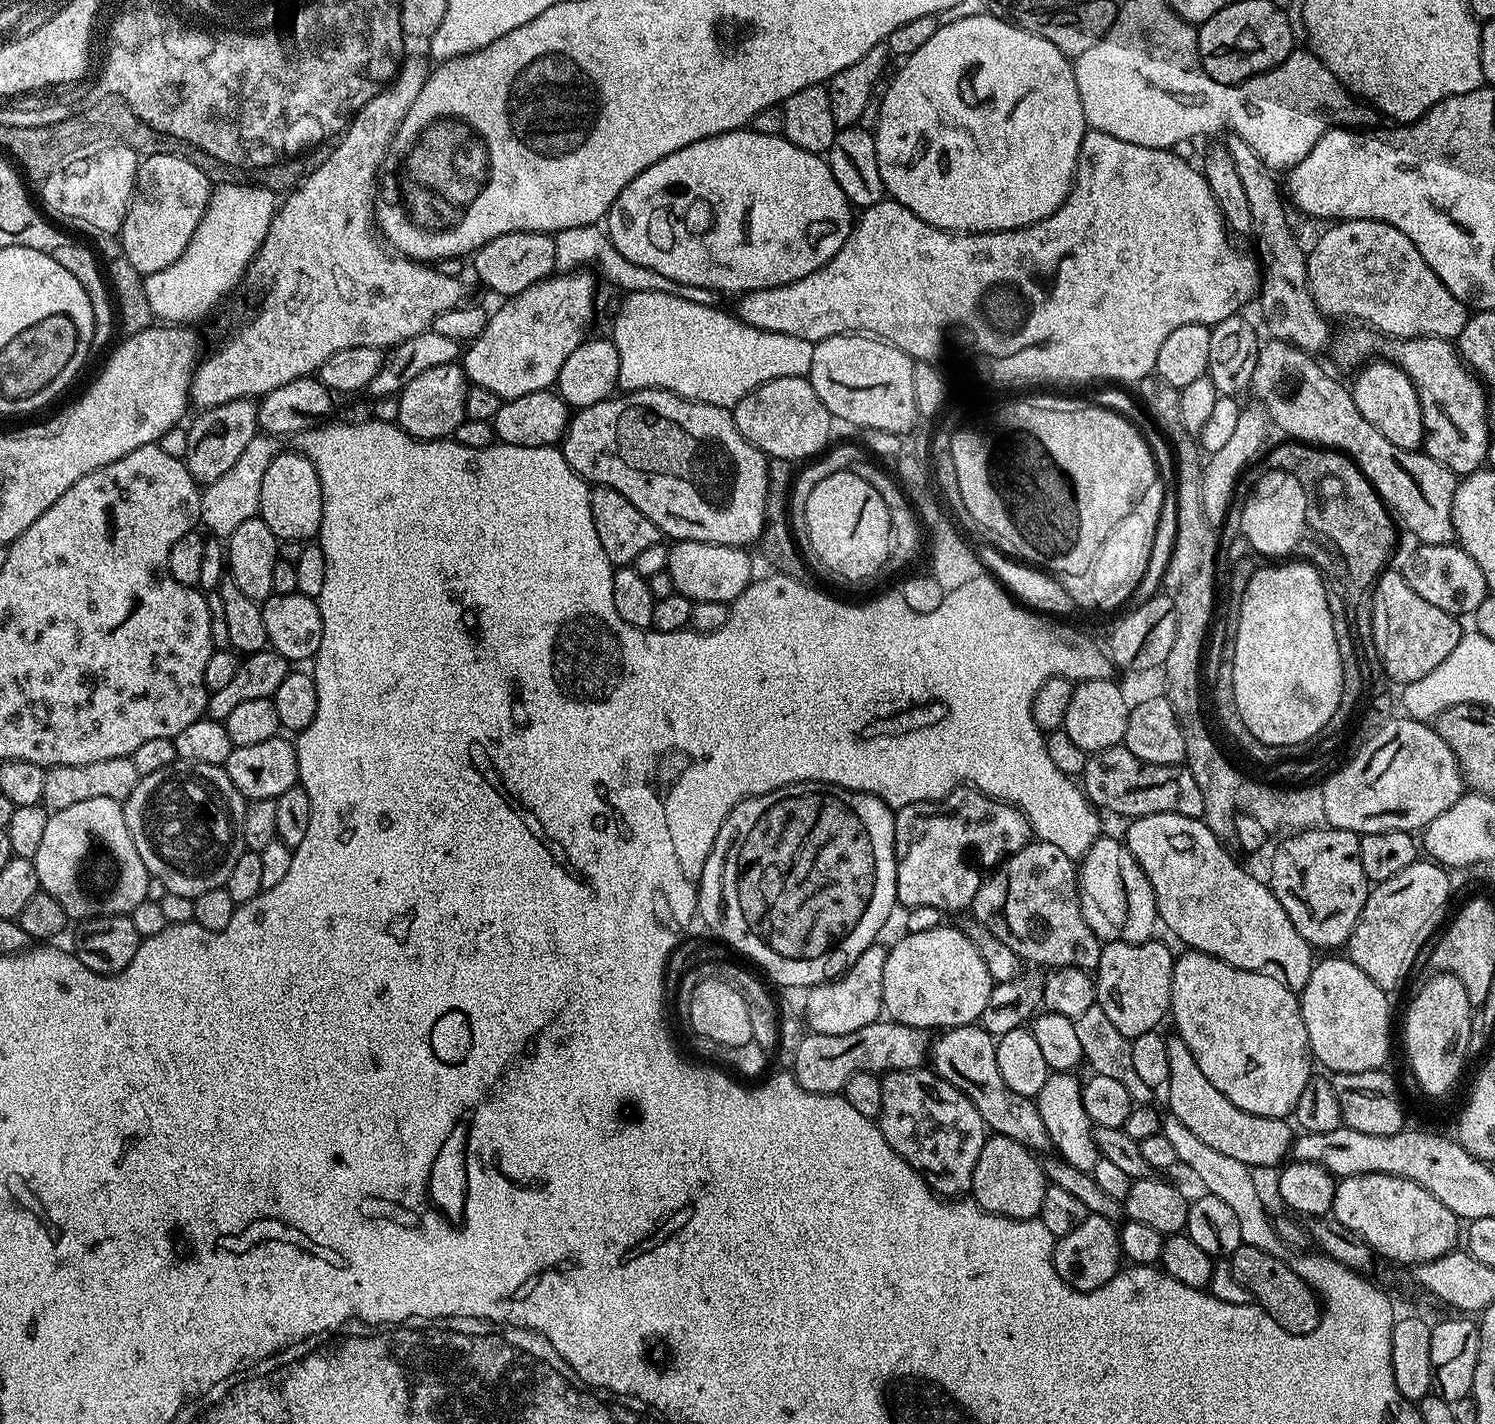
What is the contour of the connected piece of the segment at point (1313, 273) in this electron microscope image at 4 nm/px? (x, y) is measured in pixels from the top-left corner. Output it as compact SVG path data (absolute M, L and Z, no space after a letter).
M1342 220L1333 223L1316 240L1312 252L1307 253L1308 293L1320 315L1329 321L1361 320L1372 328L1392 336L1396 340L1409 340L1415 336L1433 336L1443 340L1455 341L1462 334L1470 315L1469 309L1461 300L1454 298L1450 290L1426 266L1426 258L1418 254L1418 246L1402 234L1392 224L1381 220Z

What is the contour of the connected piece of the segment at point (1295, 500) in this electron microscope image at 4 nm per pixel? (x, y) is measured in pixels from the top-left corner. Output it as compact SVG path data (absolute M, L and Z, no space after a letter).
M1269 469L1264 472L1249 492L1247 500L1243 501L1241 535L1256 551L1272 556L1268 558L1284 558L1292 548L1299 547L1306 533L1303 517L1306 511L1305 485L1287 469Z

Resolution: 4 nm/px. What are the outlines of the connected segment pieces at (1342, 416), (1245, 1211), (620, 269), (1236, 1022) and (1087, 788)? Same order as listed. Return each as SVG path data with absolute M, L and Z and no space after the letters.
M1272 340L1265 343L1258 353L1258 384L1268 388L1276 379L1280 372L1290 379L1296 380L1296 393L1293 396L1276 396L1266 404L1270 413L1270 420L1285 432L1285 437L1291 438L1296 442L1314 444L1322 448L1339 450L1346 454L1347 459L1352 460L1364 477L1375 487L1376 493L1385 504L1396 508L1404 515L1404 524L1417 536L1420 544L1451 544L1456 540L1456 527L1452 521L1452 507L1454 506L1454 494L1458 477L1455 472L1449 472L1443 464L1439 464L1435 455L1424 453L1424 450L1413 450L1394 446L1390 438L1385 438L1383 434L1378 434L1366 418L1358 411L1358 406L1354 406L1354 398L1347 387L1344 388L1332 376L1327 376L1318 365L1315 364L1313 357L1300 348L1293 347L1292 344L1285 344L1283 340Z
M1170 1114L1163 1117L1162 1133L1174 1146L1179 1161L1183 1165L1194 1168L1194 1171L1201 1176L1205 1182L1207 1195L1222 1198L1222 1202L1226 1202L1226 1206L1230 1206L1230 1210L1234 1210L1235 1216L1238 1217L1238 1228L1242 1230L1241 1244L1256 1246L1268 1254L1287 1261L1290 1256L1288 1255L1290 1246L1276 1233L1273 1217L1268 1217L1268 1212L1264 1209L1264 1200L1260 1197L1259 1190L1256 1189L1255 1178L1252 1177L1253 1169L1247 1164L1238 1162L1238 1158L1230 1158L1226 1154L1214 1150L1214 1146L1206 1146L1206 1142L1202 1142L1202 1138L1198 1138L1185 1124L1178 1122L1178 1118L1174 1118Z
M587 224L586 226L578 227L568 227L570 232L572 232L572 256L560 256L560 239L553 237L555 242L555 262L556 268L559 271L577 271L585 266L592 266L588 264L596 264L600 270L599 275L601 279L606 279L612 282L616 287L622 289L623 293L630 292L658 292L658 293L669 293L672 296L678 296L686 301L698 302L699 305L710 305L714 306L718 299L717 293L711 288L700 288L700 287L690 287L688 284L680 284L674 282L672 279L668 279L662 276L662 274L657 274L654 270L647 270L647 268L638 266L637 263L632 263L628 258L623 258L622 254L618 254L616 247L613 246L608 240L607 233L599 226Z
M1184 950L1181 953L1172 965L1170 1018L1176 1022L1175 1033L1190 1046L1202 1074L1206 1074L1234 1106L1250 1114L1291 1117L1314 1076L1314 1057L1308 1046L1297 993L1266 974L1235 968L1201 952Z
M1123 746L1091 753L1082 773L1082 787L1093 806L1116 816L1182 814L1200 818L1203 814L1202 793L1187 766L1142 762Z

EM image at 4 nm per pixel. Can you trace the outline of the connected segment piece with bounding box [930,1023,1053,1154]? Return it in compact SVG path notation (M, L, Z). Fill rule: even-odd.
M979 1023L949 1028L937 1036L940 1037L933 1039L930 1044L930 1064L936 1075L950 1082L950 1086L962 1090L962 1094L974 1102L985 1125L995 1135L1014 1138L1019 1144L1025 1144L1042 1154L1047 1153L1053 1147L1052 1139L1046 1130L1046 1122L1042 1122L1042 1114L1038 1114L1035 1099L1014 1094L998 1070L997 1037L991 1036Z

